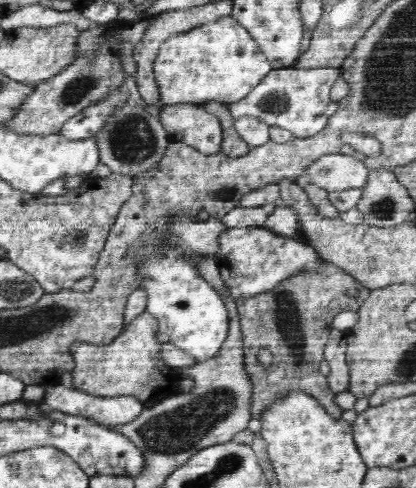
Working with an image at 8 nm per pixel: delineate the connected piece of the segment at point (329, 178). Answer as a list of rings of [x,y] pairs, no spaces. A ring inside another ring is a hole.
[[[325,154],[313,161],[296,180],[299,186],[315,185],[328,192],[363,188],[369,169],[347,154]]]

